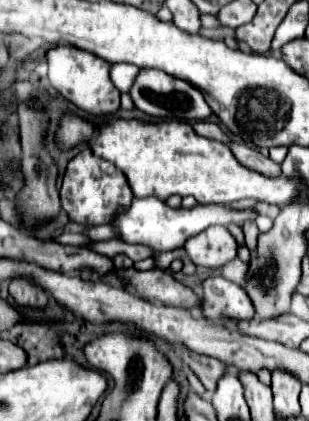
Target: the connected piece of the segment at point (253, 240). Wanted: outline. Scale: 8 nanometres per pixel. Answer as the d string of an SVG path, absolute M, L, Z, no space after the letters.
M246 222L242 226L244 233L245 244L250 251L254 251L257 246L257 239L260 234L259 229L255 222Z

